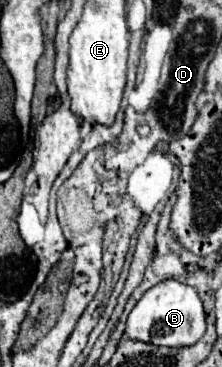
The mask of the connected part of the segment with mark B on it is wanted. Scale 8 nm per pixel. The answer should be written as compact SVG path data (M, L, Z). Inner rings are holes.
M168 278L152 286L134 306L126 322L126 334L132 340L150 342L158 346L172 346L172 348L196 344L204 332L206 332L206 314L198 292L192 286L182 284L174 278Z

